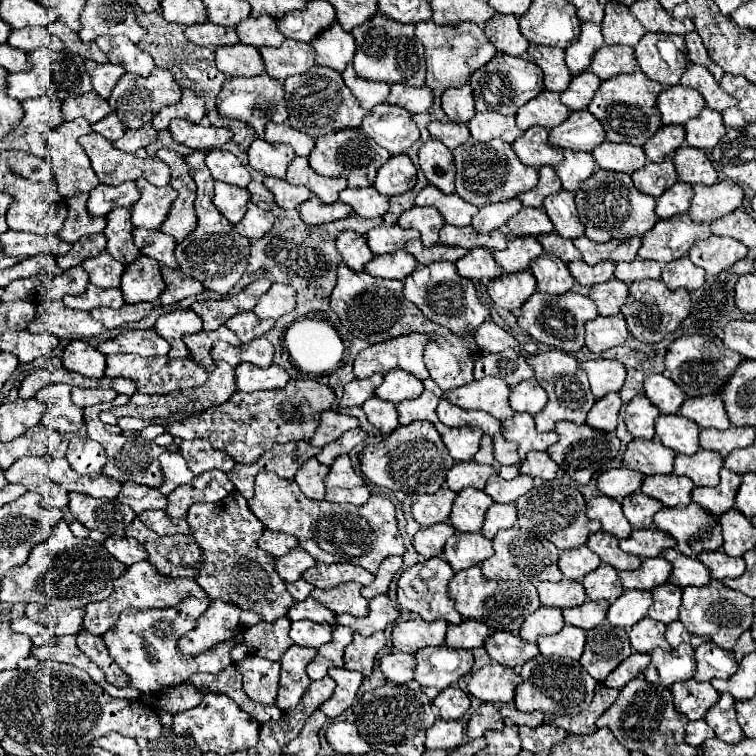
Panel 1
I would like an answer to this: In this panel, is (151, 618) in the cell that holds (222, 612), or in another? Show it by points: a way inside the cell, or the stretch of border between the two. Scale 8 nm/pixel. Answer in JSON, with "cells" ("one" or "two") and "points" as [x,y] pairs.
{"cells":"two","points":[[211,600],[210,606],[198,617],[194,629],[184,633],[177,640],[179,652],[185,655]]}

